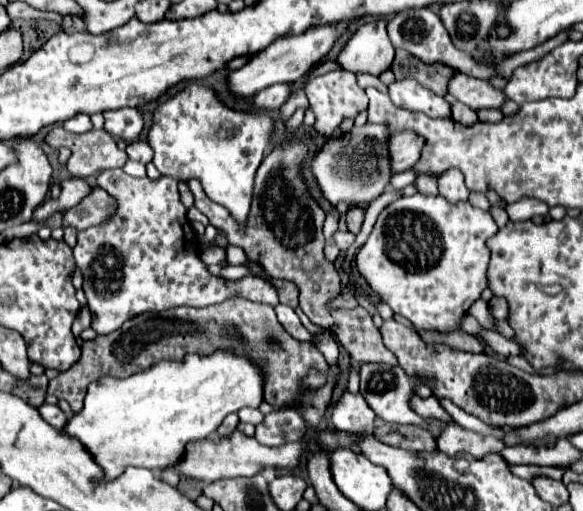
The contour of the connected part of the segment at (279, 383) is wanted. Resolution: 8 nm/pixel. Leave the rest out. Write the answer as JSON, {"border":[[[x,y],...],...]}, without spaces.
{"border":[[[243,298],[225,300],[223,304],[207,306],[207,308],[173,308],[165,312],[145,312],[125,322],[119,330],[97,336],[95,340],[83,342],[81,358],[57,378],[49,382],[47,394],[53,394],[61,400],[67,400],[73,412],[79,412],[83,406],[87,384],[103,378],[117,376],[129,378],[141,370],[147,370],[155,362],[161,360],[181,360],[185,354],[213,354],[217,350],[229,350],[237,356],[247,358],[263,372],[263,396],[273,408],[281,406],[299,406],[305,420],[317,428],[331,404],[333,386],[323,386],[313,392],[301,390],[301,378],[309,368],[317,368],[321,372],[327,370],[327,362],[323,354],[311,342],[297,342],[291,334],[281,330],[277,322],[277,314],[273,306],[253,304]]]}

